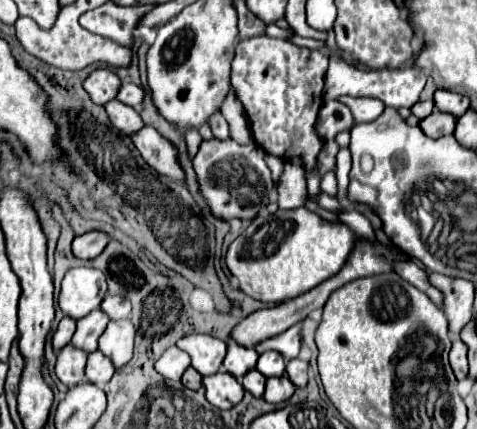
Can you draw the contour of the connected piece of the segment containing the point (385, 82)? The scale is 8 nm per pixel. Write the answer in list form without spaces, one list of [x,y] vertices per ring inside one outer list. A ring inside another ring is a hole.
[[[333,29],[327,31],[327,46],[333,54],[329,58],[328,71],[324,80],[323,98],[338,99],[342,95],[350,97],[374,97],[380,99],[386,107],[412,107],[426,85],[426,75],[420,69],[398,69],[398,71],[364,71],[347,64],[338,55],[339,48],[336,45],[335,32]]]

